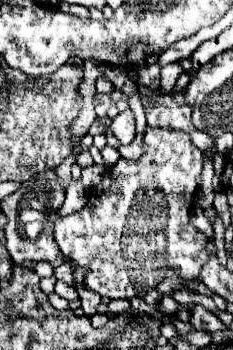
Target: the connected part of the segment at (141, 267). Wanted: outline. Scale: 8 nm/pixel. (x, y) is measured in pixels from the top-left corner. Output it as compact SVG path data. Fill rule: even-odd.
M147 126L143 156L139 160L121 158L111 170L105 172L99 186L91 190L89 202L83 210L55 222L53 236L61 252L73 258L77 264L91 268L85 278L85 286L89 290L107 298L129 300L139 296L145 302L159 306L165 294L171 296L171 292L177 288L189 290L189 282L199 282L199 268L203 268L209 256L209 240L189 222L189 212L195 202L201 168L203 154L197 146L193 146L189 134L171 128Z

